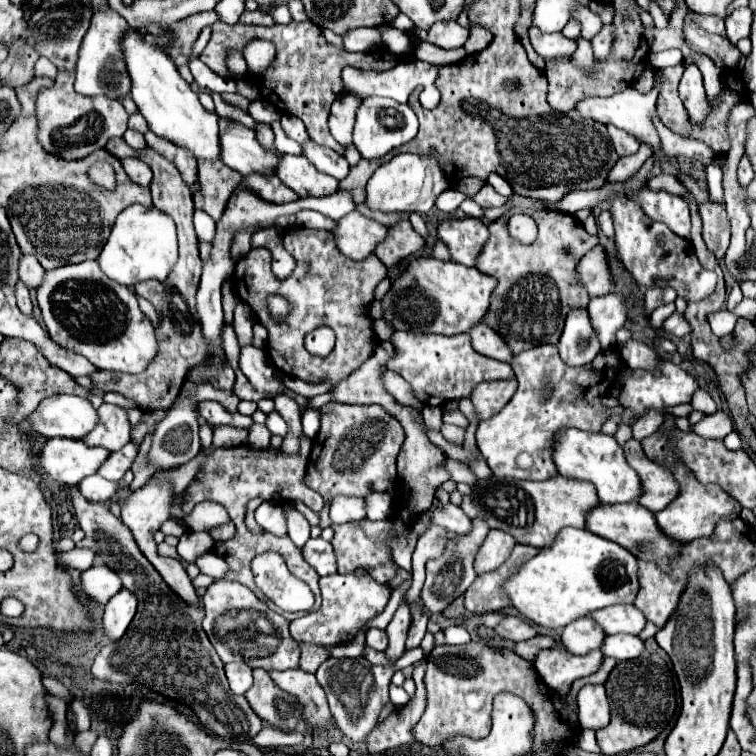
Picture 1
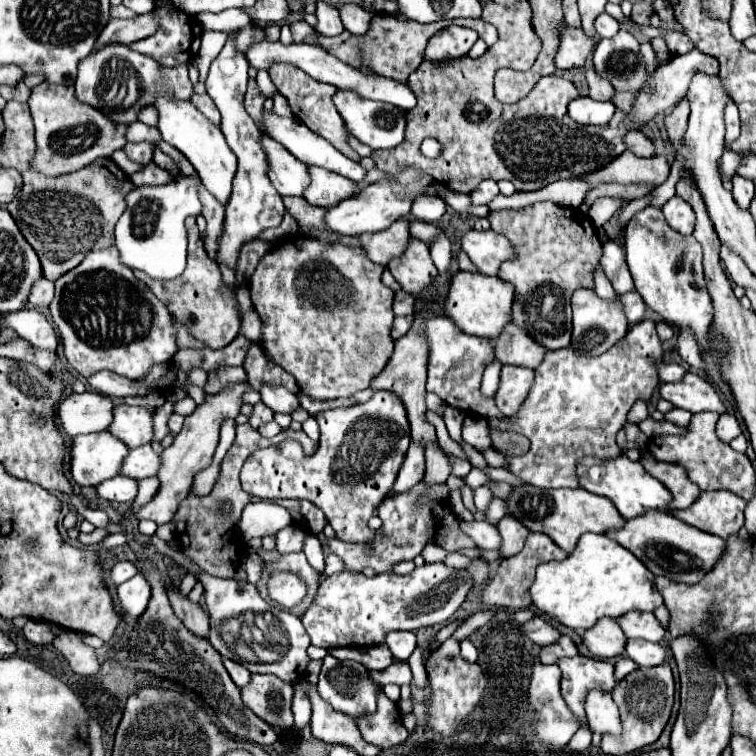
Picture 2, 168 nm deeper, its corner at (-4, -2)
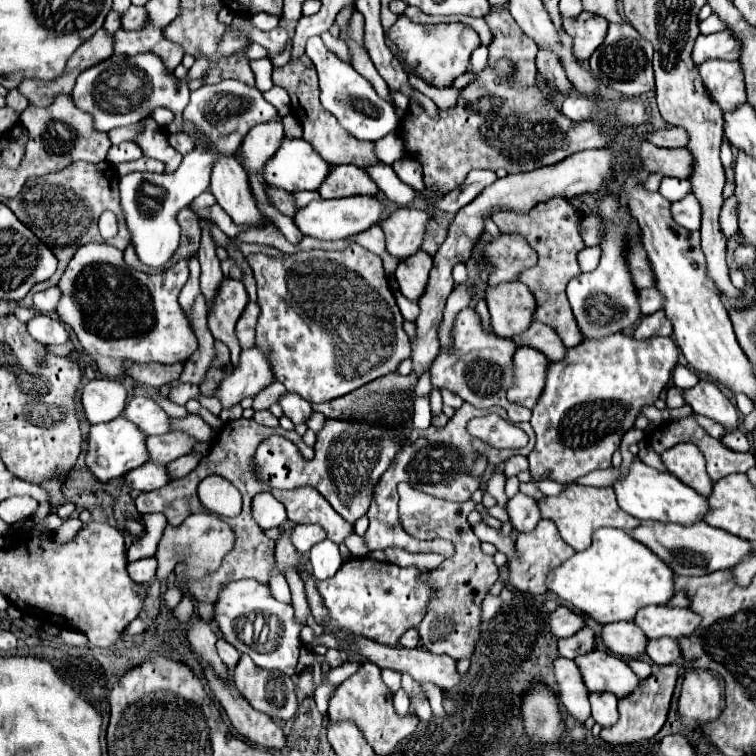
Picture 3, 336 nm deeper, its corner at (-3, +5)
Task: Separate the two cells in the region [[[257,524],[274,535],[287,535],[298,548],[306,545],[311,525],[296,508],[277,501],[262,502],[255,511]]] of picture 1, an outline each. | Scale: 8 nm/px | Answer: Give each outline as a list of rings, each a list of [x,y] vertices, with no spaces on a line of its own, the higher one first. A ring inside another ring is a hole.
[[[277,501],[262,502],[255,511],[257,524],[274,535],[287,535],[286,521],[283,512],[284,504]]]
[[[284,504],[284,517],[287,527],[287,536],[298,548],[306,545],[310,536],[311,525],[308,520],[296,508],[290,504]]]

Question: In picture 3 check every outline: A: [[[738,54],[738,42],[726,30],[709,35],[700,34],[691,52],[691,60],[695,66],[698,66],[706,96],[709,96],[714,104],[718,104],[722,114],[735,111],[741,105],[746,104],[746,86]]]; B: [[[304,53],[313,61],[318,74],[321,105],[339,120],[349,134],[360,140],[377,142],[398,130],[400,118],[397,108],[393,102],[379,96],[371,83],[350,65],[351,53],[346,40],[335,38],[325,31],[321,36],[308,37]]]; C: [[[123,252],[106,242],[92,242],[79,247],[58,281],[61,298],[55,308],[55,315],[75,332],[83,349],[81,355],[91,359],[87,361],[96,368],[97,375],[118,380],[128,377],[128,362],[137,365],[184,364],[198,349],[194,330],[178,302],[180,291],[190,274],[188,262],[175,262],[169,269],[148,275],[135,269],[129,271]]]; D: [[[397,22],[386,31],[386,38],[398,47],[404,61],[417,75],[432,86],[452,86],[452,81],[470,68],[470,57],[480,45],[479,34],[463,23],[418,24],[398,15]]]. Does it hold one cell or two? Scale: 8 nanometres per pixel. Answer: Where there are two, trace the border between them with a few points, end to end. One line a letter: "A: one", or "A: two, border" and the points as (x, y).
A: two, border (737, 60), (707, 59), (697, 65)
B: two, border (320, 36), (322, 43), (329, 50), (349, 63)
C: one
D: one

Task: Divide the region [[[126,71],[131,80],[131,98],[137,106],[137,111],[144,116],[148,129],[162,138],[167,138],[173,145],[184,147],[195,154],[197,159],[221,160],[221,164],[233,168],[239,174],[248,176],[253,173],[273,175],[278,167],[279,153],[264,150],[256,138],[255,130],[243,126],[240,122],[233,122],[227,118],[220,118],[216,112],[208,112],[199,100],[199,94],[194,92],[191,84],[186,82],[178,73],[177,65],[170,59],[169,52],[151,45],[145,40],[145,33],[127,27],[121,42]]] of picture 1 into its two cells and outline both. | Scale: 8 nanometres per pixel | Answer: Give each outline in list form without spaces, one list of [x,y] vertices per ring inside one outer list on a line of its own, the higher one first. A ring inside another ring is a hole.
[[[127,27],[119,46],[131,80],[129,93],[137,111],[144,116],[148,129],[157,136],[167,138],[175,146],[190,150],[197,159],[218,160],[219,116],[204,109],[199,94],[180,76],[169,52],[146,42],[145,33],[130,27]]]
[[[219,117],[219,160],[239,174],[273,175],[278,167],[279,153],[264,150],[255,130],[240,122]]]

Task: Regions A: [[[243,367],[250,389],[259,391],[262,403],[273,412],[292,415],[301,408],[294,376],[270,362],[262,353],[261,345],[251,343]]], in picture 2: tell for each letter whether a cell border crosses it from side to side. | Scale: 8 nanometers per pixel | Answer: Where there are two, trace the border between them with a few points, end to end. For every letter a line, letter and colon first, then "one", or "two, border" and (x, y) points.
A: two, border (258, 390), (264, 384), (272, 384), (284, 386), (296, 394)

